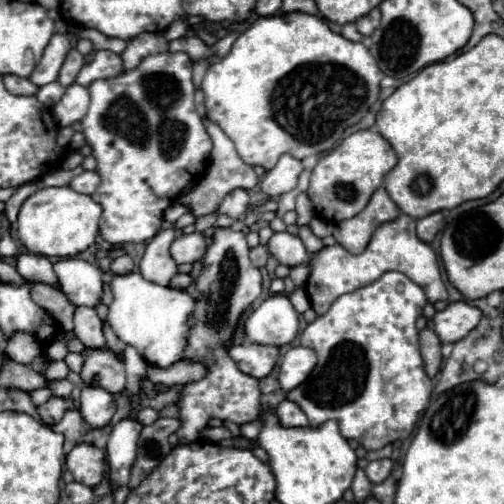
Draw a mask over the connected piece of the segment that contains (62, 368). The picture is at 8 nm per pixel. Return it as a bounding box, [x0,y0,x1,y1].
[45,360,68,380]

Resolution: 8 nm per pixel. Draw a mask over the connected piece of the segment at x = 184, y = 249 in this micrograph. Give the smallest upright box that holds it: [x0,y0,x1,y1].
[170,233,208,265]

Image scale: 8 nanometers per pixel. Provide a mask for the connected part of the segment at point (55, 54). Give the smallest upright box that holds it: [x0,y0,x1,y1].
[30,35,70,87]

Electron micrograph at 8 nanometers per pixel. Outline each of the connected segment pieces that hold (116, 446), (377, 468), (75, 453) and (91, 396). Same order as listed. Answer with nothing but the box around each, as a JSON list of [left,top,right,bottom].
[[108,419,142,487],[364,459,392,483],[66,443,104,487],[80,387,116,427]]

